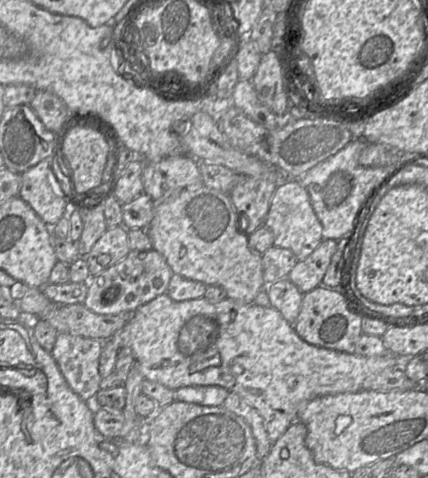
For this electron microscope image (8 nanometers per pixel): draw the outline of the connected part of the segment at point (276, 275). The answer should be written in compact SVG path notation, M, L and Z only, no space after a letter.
M271 246L262 255L263 279L265 286L288 278L290 271L297 264L295 254L285 248Z

